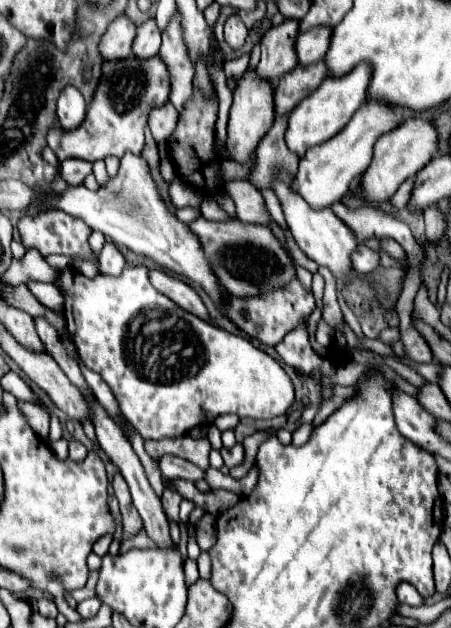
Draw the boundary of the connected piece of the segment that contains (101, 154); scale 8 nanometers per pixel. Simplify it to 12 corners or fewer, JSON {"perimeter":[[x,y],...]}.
{"perimeter":[[158,54],[104,60],[86,120],[50,128],[60,162],[142,152],[170,98]]}

